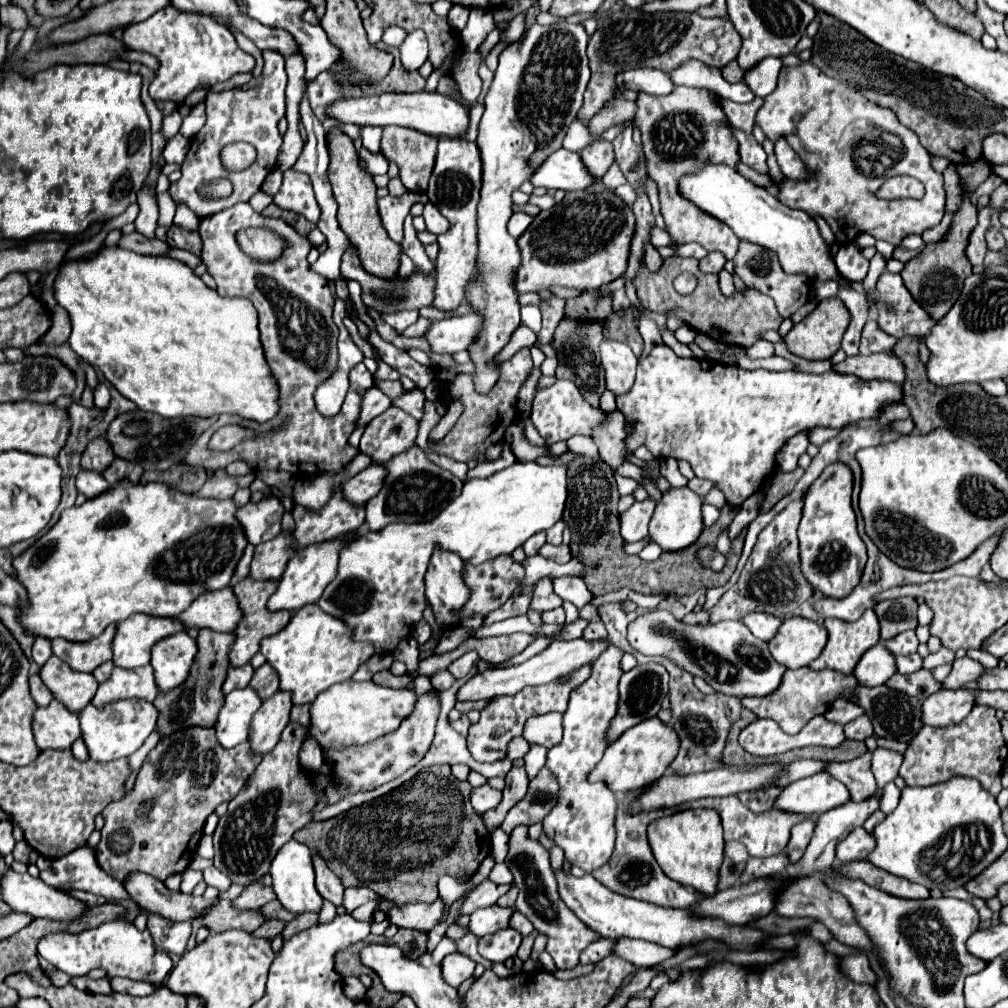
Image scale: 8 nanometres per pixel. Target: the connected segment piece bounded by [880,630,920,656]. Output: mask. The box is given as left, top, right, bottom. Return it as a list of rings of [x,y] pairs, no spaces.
[[[910,630],[910,632],[902,632],[898,634],[894,640],[888,640],[888,642],[880,642],[880,644],[886,644],[886,648],[890,648],[890,652],[894,656],[908,656],[908,654],[914,654],[918,650],[918,638],[916,638],[916,632]]]

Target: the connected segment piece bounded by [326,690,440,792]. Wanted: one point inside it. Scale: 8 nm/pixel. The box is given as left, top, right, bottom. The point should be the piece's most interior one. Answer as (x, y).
(364, 767)

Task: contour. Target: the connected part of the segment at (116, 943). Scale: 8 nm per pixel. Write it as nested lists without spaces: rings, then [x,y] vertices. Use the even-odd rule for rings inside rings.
[[[104,922],[98,928],[82,930],[80,934],[48,934],[38,944],[38,954],[46,958],[54,968],[70,976],[86,976],[94,968],[104,968],[108,976],[122,976],[132,980],[144,980],[150,984],[162,984],[172,970],[172,960],[166,952],[158,950],[148,930],[140,932],[130,922]]]

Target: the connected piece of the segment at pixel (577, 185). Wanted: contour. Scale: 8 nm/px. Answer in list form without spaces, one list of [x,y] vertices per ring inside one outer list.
[[[560,148],[532,174],[530,182],[534,186],[544,186],[548,190],[554,188],[554,190],[572,192],[572,190],[590,188],[590,184],[596,184],[598,178],[590,174],[578,152]]]

